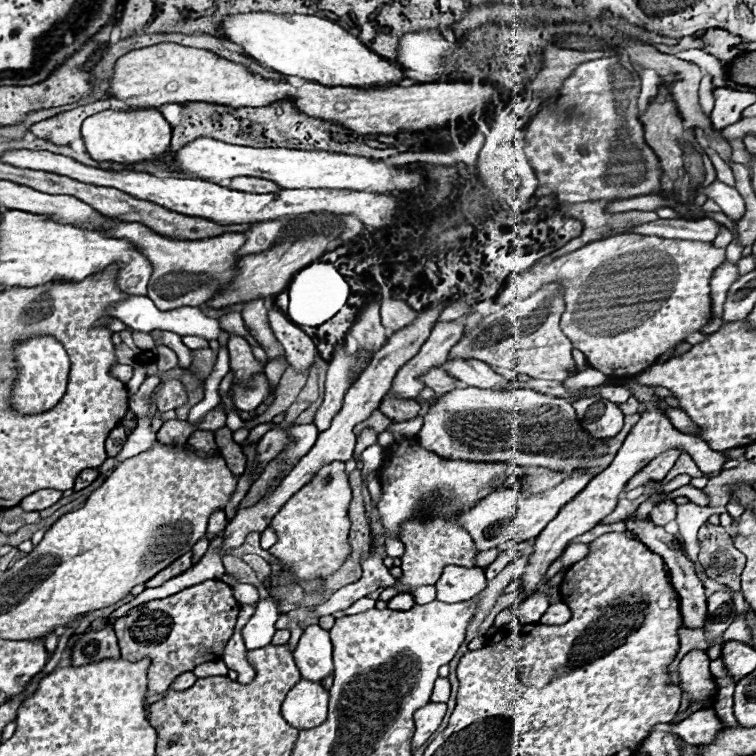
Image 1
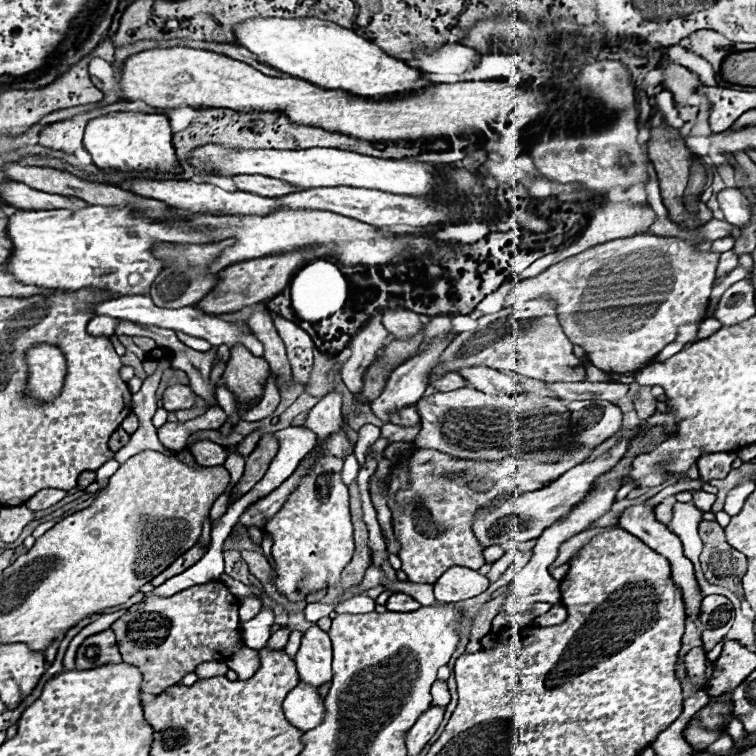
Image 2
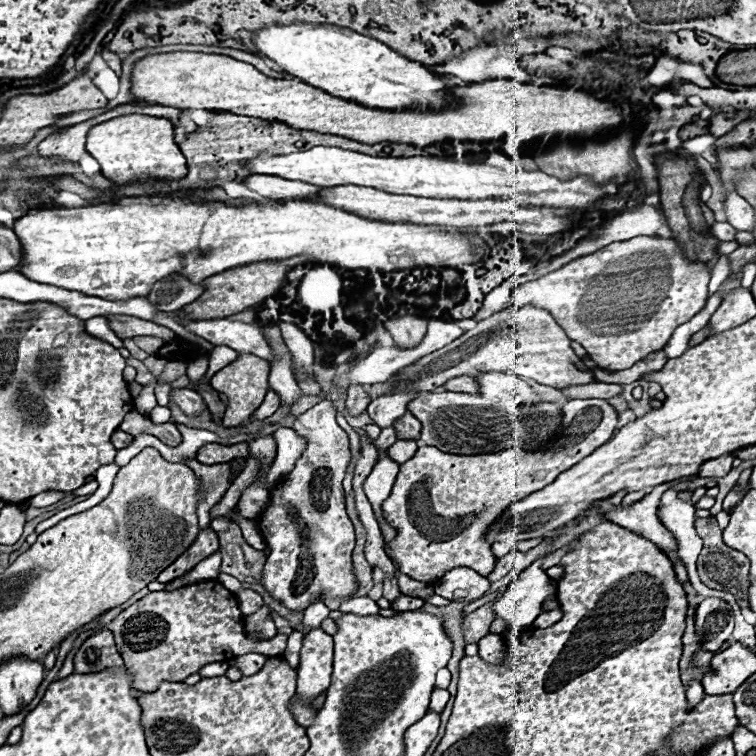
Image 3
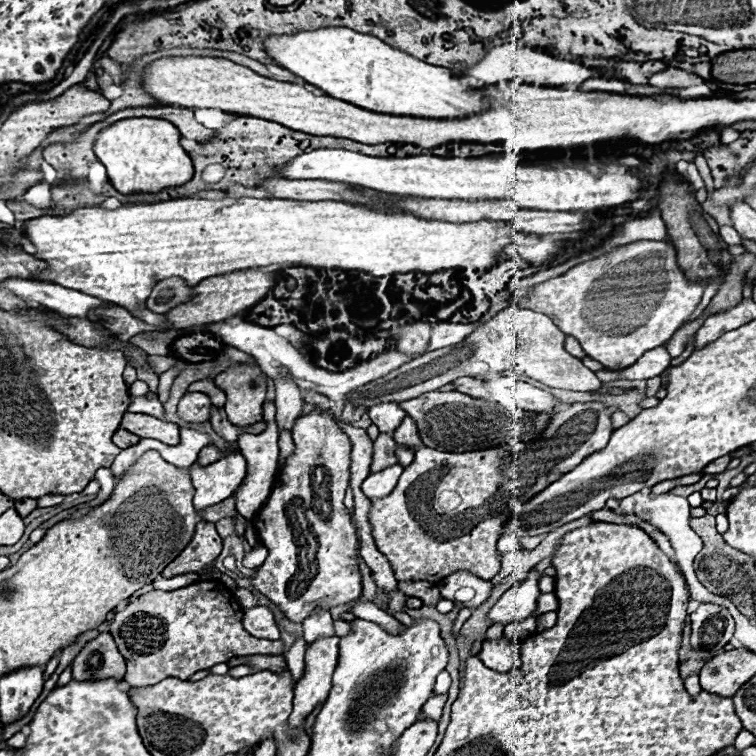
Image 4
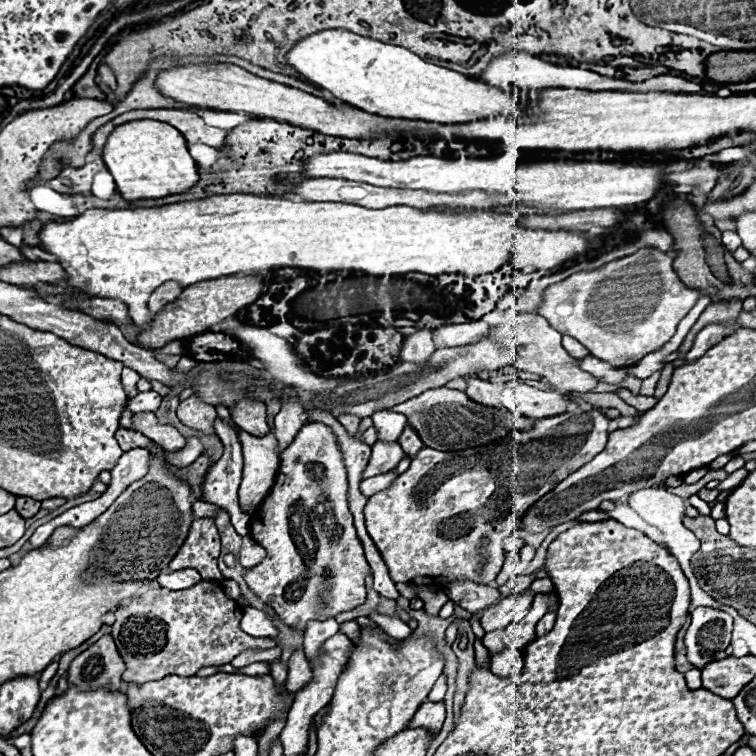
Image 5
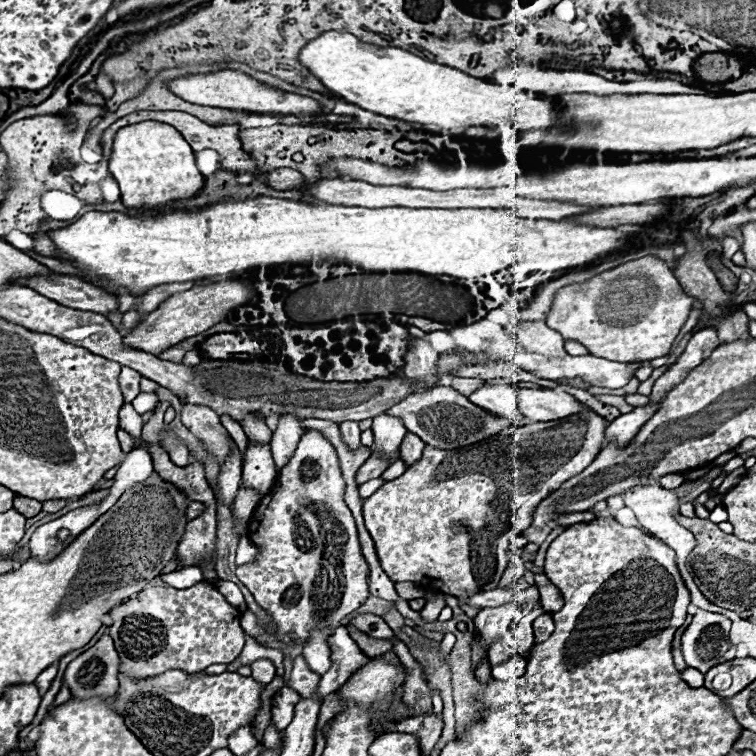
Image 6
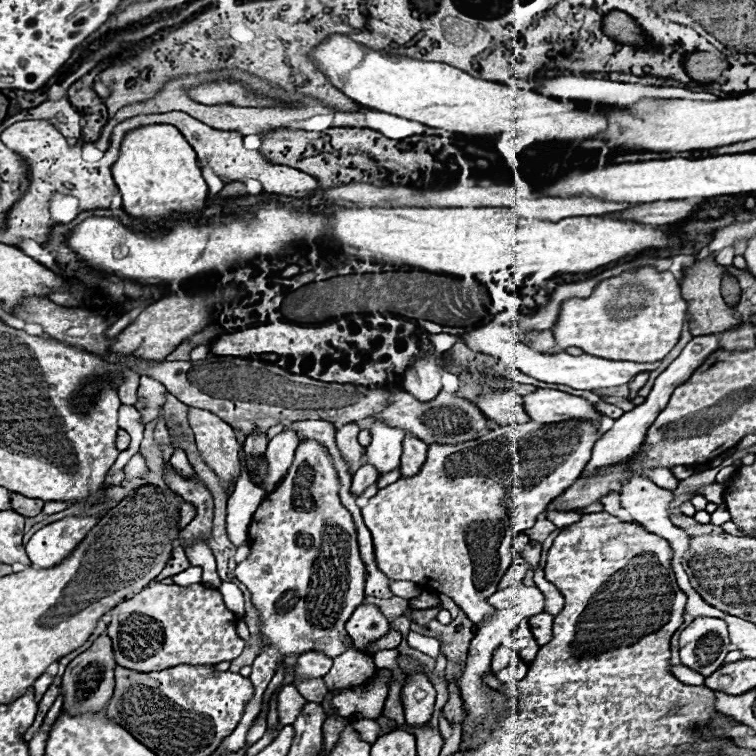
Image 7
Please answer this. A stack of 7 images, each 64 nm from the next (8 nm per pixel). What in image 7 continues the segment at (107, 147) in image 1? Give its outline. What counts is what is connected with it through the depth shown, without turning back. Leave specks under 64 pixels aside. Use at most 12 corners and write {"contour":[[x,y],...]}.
{"contour":[[170,124],[128,130],[112,176],[146,226],[204,210],[196,152]]}

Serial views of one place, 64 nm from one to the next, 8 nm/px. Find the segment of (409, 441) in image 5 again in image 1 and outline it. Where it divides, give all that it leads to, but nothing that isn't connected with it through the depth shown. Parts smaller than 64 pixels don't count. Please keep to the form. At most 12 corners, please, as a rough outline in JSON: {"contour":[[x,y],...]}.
{"contour":[[386,394],[380,410],[392,422],[404,422],[418,414],[416,400]]}

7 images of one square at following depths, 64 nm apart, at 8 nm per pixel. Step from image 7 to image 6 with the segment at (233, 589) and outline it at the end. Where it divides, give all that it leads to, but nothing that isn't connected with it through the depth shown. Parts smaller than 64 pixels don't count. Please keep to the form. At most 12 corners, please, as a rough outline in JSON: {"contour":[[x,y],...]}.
{"contour":[[218,580],[220,594],[240,612],[246,610],[240,588]]}

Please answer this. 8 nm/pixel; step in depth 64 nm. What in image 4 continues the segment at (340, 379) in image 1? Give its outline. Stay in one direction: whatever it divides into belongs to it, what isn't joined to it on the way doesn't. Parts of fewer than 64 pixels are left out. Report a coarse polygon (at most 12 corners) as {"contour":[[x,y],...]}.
{"contour":[[332,412],[252,518],[268,558],[252,584],[302,622],[356,602],[356,528],[342,502],[350,438]]}

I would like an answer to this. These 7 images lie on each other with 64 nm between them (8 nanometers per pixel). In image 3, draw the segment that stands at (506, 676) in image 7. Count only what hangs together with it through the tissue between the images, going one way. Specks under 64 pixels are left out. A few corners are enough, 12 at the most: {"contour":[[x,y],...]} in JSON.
{"contour":[[500,634],[478,642],[478,654],[490,664],[502,658],[506,644]]}

